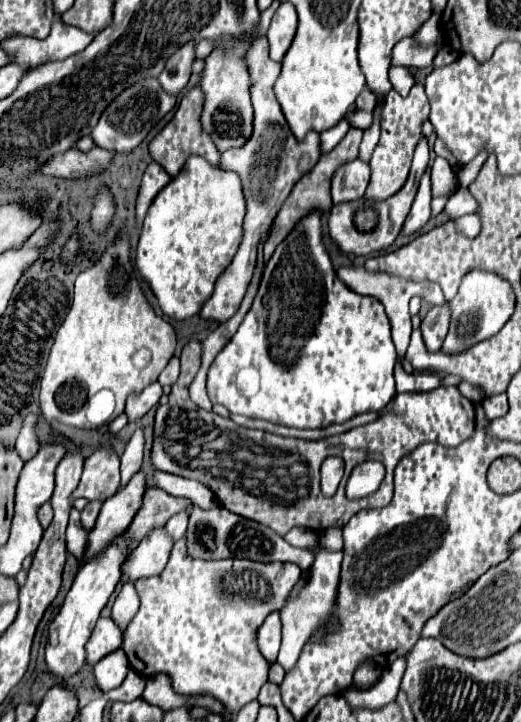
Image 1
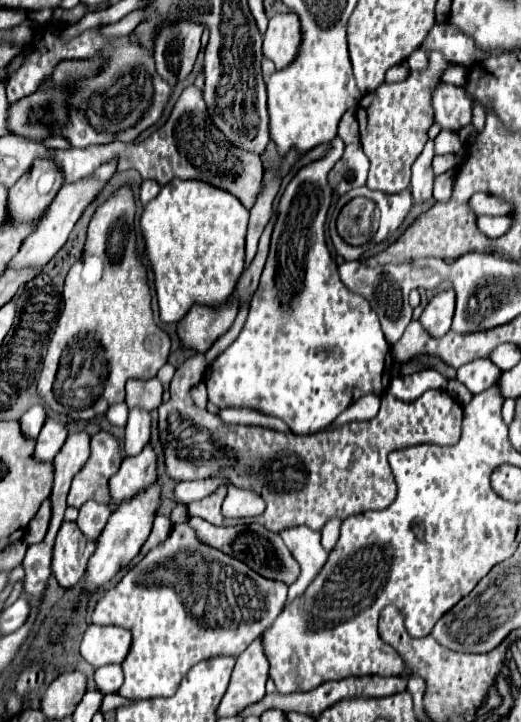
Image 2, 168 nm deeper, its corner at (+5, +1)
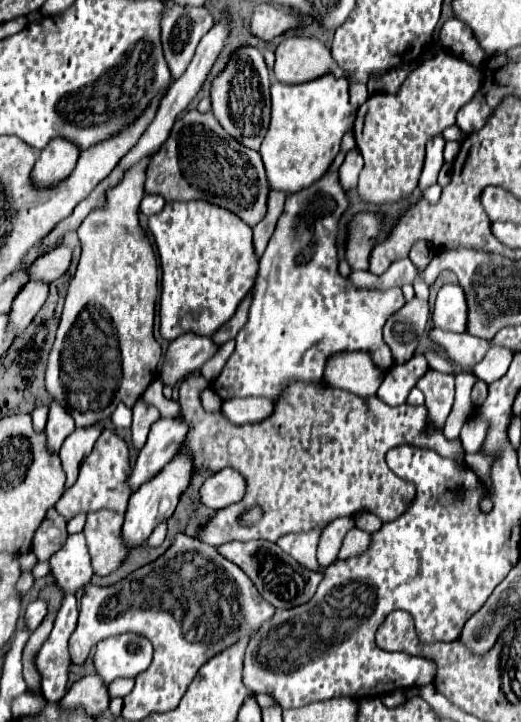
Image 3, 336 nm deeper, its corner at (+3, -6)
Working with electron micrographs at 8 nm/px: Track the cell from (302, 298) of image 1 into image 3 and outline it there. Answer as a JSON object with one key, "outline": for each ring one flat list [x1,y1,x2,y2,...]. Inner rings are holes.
{"outline":[[328,172,310,188,290,194,286,198,284,212,276,224,266,252,260,258,258,278,252,288,250,318,236,336,234,354,226,362,220,378,216,378,214,382,214,390,222,400,264,396,276,402,282,392,282,384,290,380,314,382,322,378,326,360,332,354,356,350,380,354,386,350,386,344,382,340,382,328,386,320,406,304,406,300,400,288,362,290,356,288,348,278,340,276,336,234,340,218,348,206,350,200,346,196,346,190,338,184,338,172]]}

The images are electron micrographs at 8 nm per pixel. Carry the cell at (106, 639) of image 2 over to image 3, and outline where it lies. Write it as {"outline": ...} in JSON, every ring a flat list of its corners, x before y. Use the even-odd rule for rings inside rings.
{"outline":[[120,634,106,638,98,644,94,654,96,672,102,680,114,682,116,678,136,678,152,662,152,642,138,634]]}

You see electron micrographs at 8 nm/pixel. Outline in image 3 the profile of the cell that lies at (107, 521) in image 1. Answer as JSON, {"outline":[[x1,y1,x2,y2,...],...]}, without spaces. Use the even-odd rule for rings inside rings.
{"outline":[[160,418,148,434,144,450,140,450,136,466,132,468,130,486,136,490,154,478,180,450,188,434,188,424,180,418]]}

